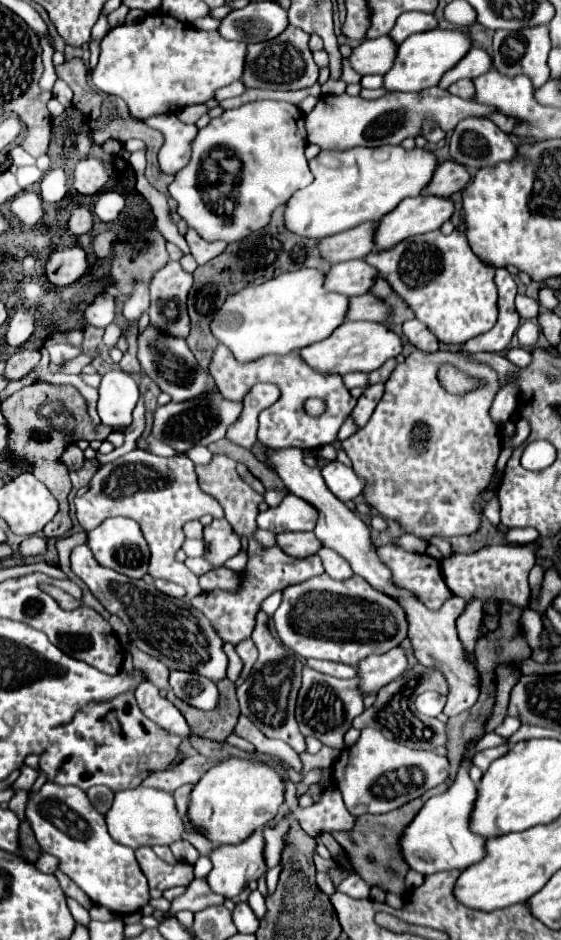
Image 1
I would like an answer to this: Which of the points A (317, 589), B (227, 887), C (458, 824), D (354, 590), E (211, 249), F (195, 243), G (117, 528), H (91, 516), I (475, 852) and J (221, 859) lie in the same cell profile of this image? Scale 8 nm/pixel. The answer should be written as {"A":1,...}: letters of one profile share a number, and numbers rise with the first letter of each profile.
{"A":1,"B":2,"C":3,"D":1,"E":4,"F":4,"G":5,"H":6,"I":3,"J":2}

